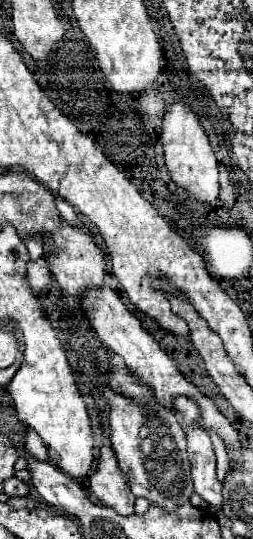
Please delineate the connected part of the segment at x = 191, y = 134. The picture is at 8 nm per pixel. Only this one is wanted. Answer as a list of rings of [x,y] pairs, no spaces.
[[[174,104],[166,110],[162,122],[162,146],[166,170],[172,182],[192,194],[198,202],[214,204],[218,200],[218,162],[196,114],[190,112],[190,108],[184,104]]]

